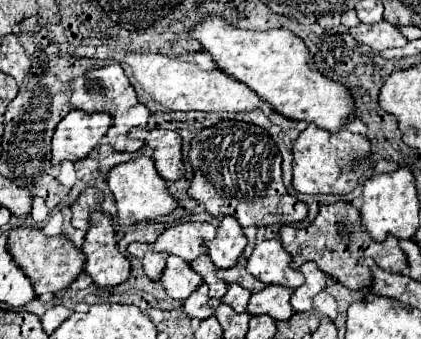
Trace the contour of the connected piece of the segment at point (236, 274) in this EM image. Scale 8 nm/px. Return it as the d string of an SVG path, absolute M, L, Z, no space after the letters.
M239 257L235 267L229 269L221 269L217 271L217 277L221 277L225 283L237 283L249 291L259 291L261 289L261 281L257 281L247 269L245 269L245 257Z

